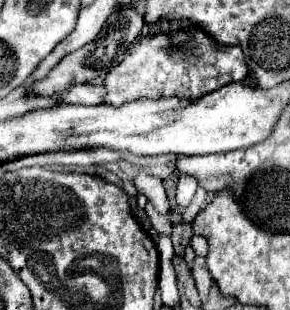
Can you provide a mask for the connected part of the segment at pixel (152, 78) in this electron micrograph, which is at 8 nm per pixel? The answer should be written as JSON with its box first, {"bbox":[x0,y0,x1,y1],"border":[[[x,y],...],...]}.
{"bbox":[103,19,251,105],"border":[[[161,19],[159,25],[153,23],[141,29],[139,37],[129,45],[123,63],[107,73],[103,87],[107,89],[105,93],[107,105],[123,105],[125,101],[161,99],[161,97],[179,97],[185,101],[197,101],[203,95],[221,89],[223,85],[229,85],[233,81],[245,81],[249,77],[251,71],[239,47],[225,47],[217,43],[209,33],[205,33],[205,29],[195,27],[193,23],[185,23],[181,19]]]}

